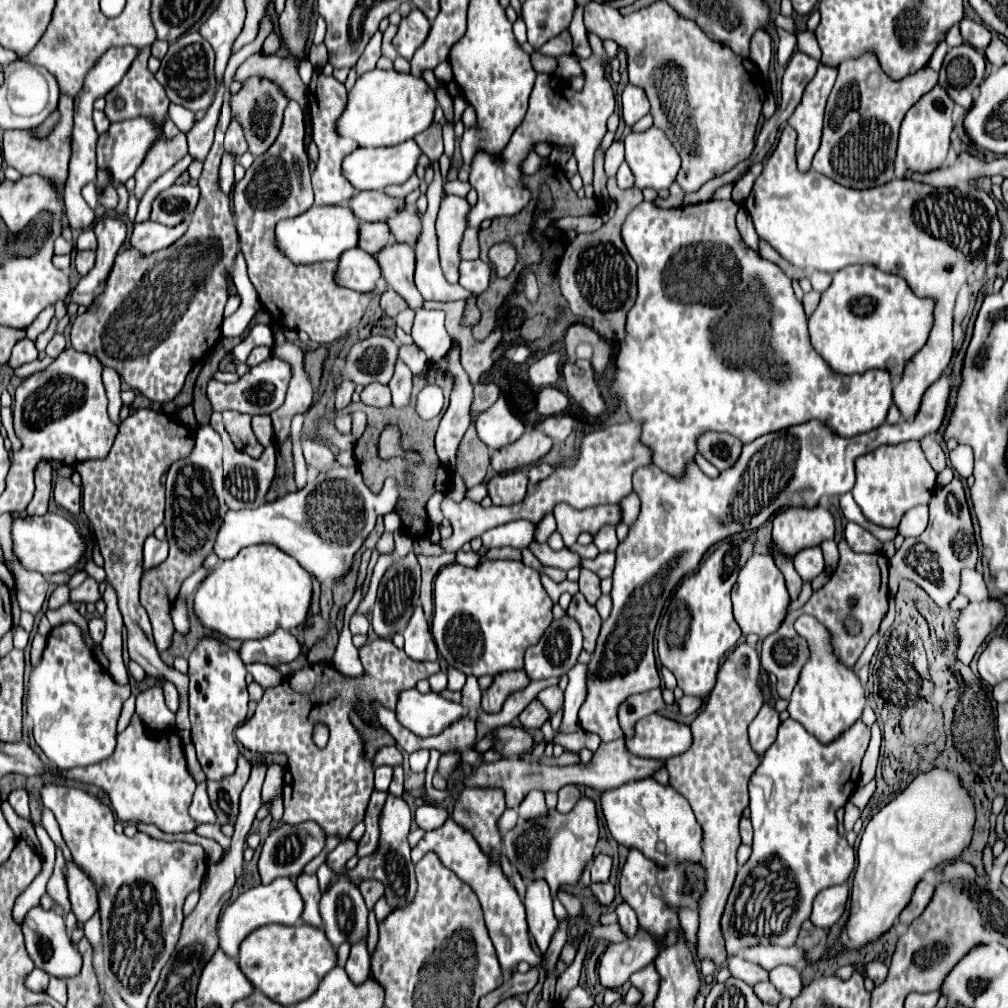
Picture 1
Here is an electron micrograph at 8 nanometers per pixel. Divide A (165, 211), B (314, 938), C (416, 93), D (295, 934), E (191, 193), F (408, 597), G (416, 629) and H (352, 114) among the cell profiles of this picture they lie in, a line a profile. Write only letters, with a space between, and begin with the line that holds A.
A E
B D
C H
F
G

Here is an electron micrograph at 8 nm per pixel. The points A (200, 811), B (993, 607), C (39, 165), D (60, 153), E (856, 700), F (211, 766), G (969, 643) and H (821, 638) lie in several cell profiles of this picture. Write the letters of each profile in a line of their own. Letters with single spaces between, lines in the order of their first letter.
A
B G
C D
E H
F

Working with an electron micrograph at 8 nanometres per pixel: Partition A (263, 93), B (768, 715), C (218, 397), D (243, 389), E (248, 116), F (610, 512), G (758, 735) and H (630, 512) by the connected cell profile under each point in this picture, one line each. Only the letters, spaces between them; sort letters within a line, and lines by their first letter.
A E
B G
C D
F
H

